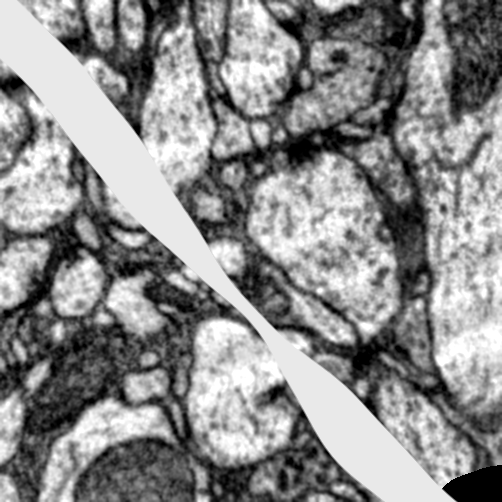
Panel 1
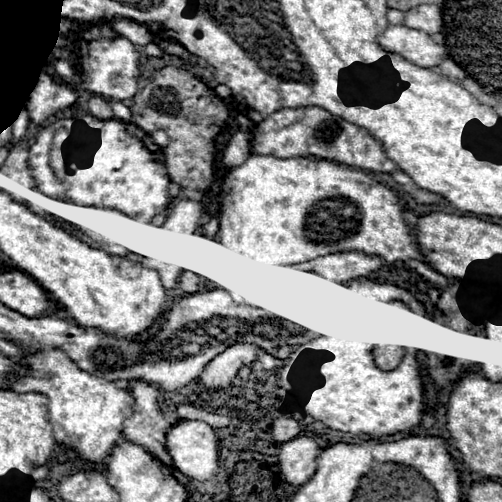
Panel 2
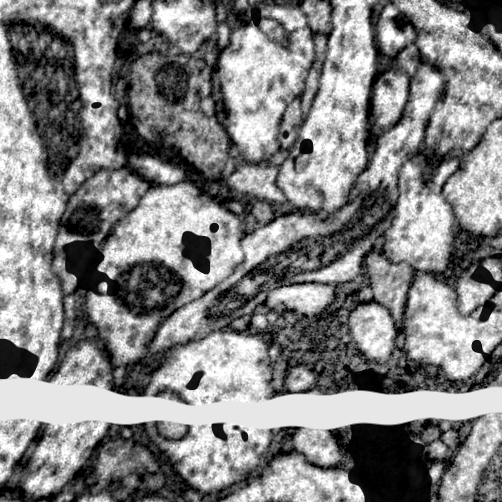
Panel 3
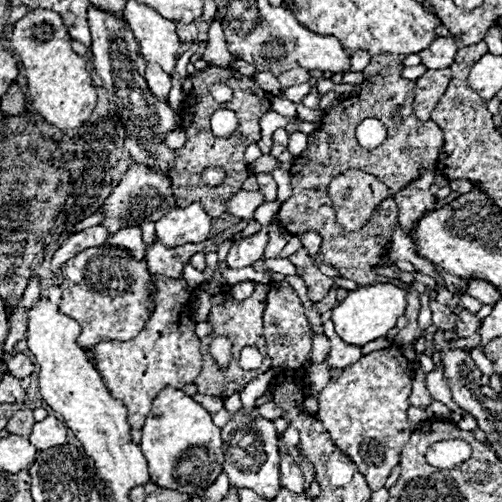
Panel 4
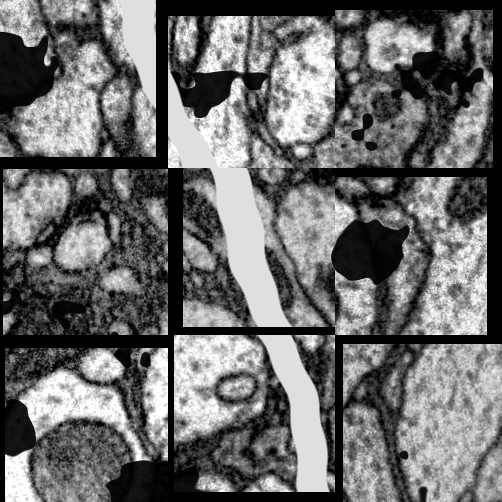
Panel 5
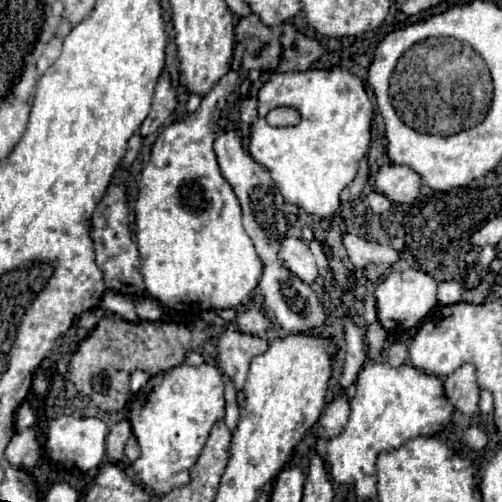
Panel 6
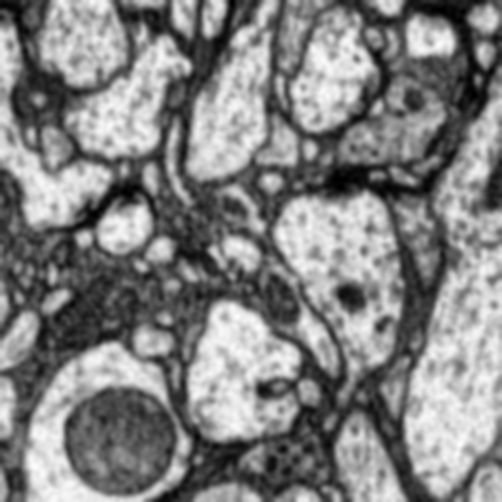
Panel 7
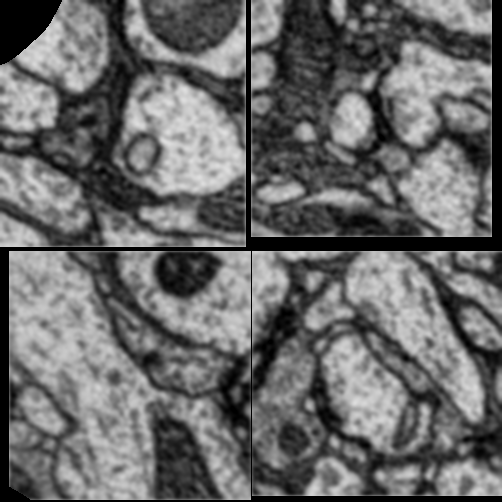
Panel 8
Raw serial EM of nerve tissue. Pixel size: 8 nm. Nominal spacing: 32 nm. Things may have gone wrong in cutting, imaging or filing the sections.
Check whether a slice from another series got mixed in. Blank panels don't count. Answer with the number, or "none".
4

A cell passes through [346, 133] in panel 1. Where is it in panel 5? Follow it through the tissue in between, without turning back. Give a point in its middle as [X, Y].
[385, 186]

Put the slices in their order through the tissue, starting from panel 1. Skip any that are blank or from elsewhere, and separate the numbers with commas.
1, 7, 6, 5, 8, 2, 3

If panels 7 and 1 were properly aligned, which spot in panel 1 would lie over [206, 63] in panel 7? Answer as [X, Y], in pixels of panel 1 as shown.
[141, 74]

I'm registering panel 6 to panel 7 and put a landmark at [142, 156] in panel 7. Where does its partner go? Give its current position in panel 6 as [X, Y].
[379, 365]

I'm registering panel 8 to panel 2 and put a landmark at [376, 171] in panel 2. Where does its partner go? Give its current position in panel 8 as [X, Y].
[125, 304]

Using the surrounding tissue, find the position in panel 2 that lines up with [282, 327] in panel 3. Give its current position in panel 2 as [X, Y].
[258, 381]

